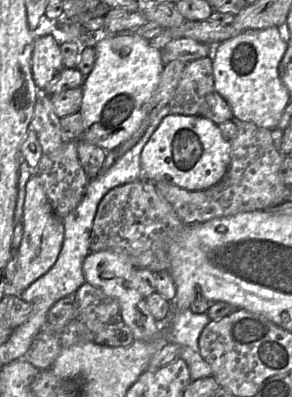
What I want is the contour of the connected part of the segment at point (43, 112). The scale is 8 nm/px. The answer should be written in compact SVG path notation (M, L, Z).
M39 92L29 129L33 129L37 134L43 154L53 153L64 143L61 136L60 118L54 111L51 97L44 93Z

